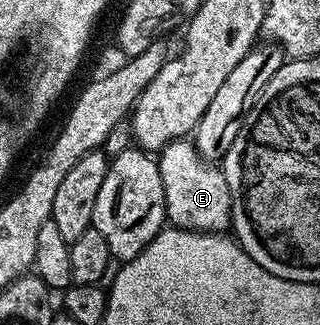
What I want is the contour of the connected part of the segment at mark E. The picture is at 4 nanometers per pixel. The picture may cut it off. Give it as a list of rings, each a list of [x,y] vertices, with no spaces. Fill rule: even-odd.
[[[176,139],[158,152],[157,162],[165,189],[167,223],[180,231],[209,231],[223,233],[231,225],[231,194],[229,181],[222,170],[199,155],[194,142]]]

